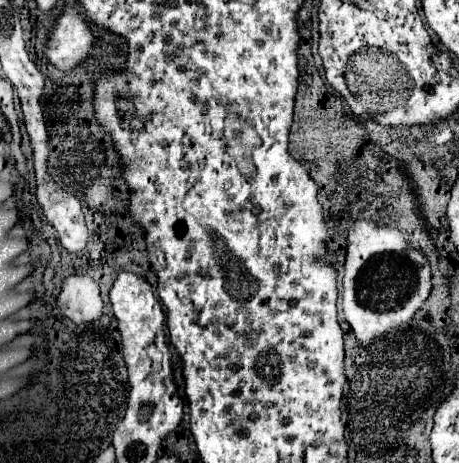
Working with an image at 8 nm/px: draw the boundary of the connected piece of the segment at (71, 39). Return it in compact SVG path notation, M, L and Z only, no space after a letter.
M66 8L50 32L50 46L46 50L48 60L60 70L80 64L92 46L92 34L76 10Z

